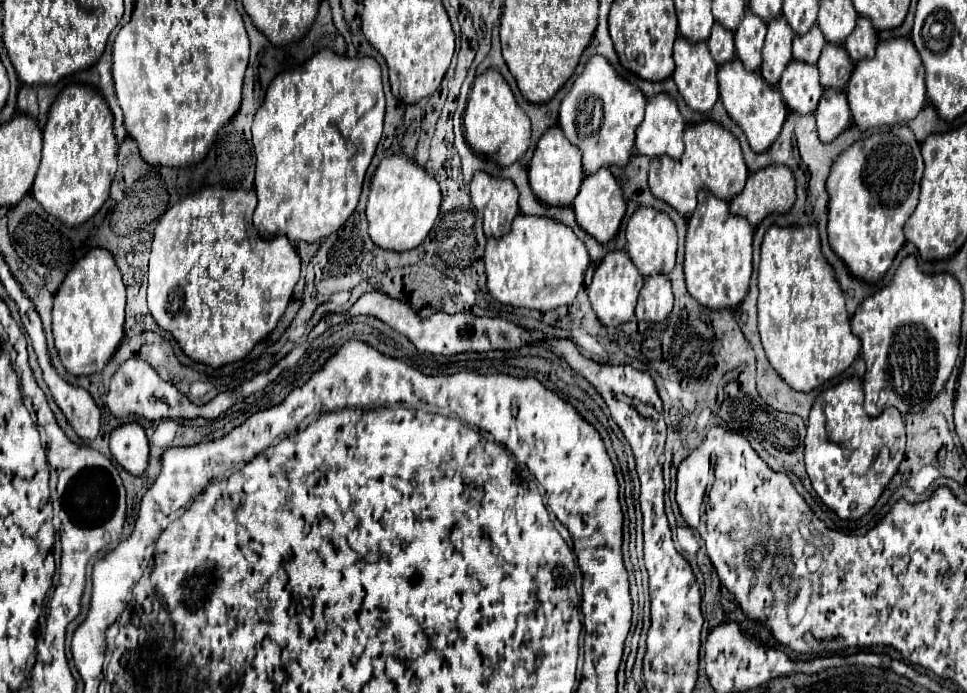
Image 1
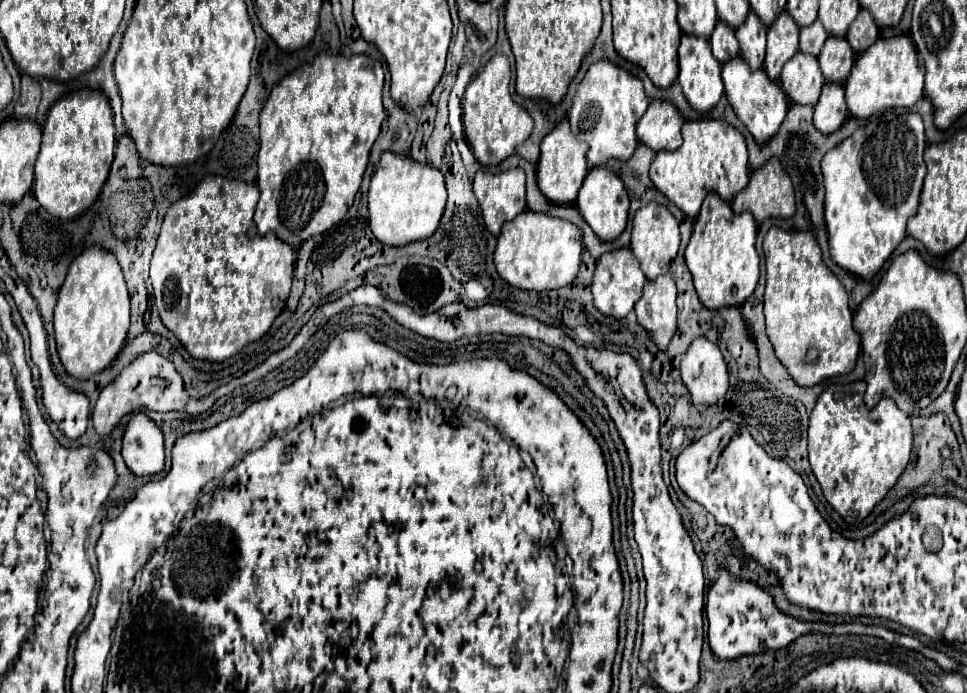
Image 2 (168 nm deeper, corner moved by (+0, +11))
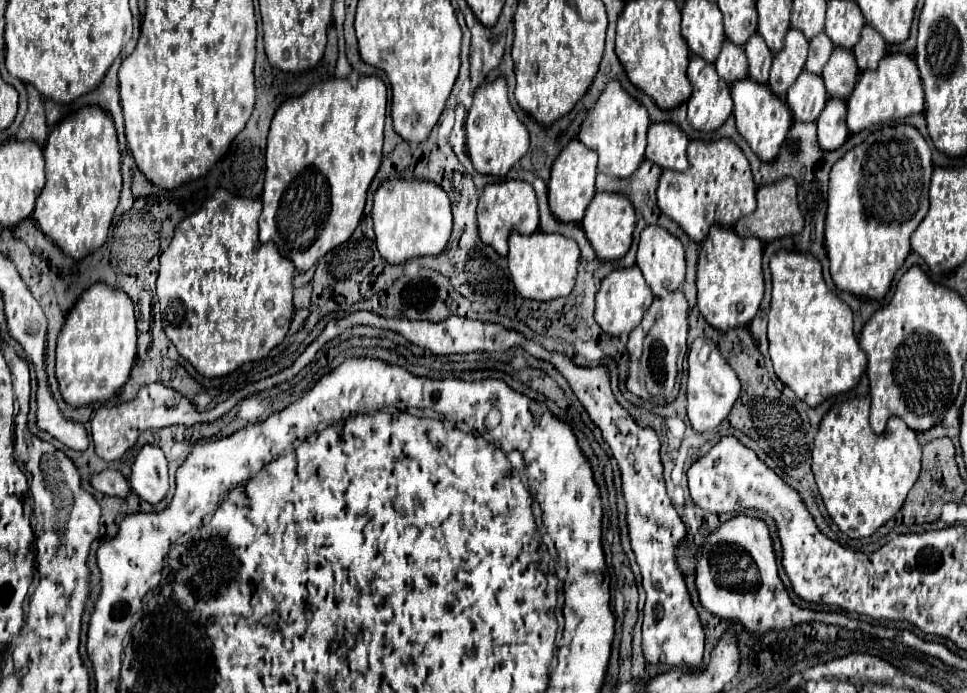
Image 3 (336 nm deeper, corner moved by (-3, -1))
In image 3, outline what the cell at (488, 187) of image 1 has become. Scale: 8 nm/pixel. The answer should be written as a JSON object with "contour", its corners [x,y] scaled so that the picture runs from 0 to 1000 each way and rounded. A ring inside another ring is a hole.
{"contour":[[[537,258],[504,264],[493,296],[493,328],[495,328],[495,345],[502,354],[508,354],[518,371],[522,371],[526,362],[524,345],[528,333],[549,339],[557,330],[557,299],[555,299],[553,273]]]}

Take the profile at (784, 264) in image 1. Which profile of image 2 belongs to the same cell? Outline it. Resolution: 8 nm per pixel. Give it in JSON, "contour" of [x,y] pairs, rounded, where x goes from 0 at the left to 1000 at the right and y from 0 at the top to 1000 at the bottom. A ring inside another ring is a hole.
{"contour":[[[798,328],[790,345],[792,368],[792,420],[790,420],[790,457],[792,481],[800,501],[802,515],[815,532],[825,556],[840,558],[854,544],[879,538],[889,509],[889,483],[881,472],[881,449],[877,443],[877,423],[867,400],[852,382],[848,354],[838,333],[811,333]]]}

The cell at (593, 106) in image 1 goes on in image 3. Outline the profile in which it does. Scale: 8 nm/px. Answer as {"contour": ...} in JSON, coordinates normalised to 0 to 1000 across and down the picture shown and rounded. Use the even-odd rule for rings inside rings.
{"contour":[[[638,114],[628,120],[626,131],[617,143],[615,154],[609,160],[607,172],[601,177],[599,203],[619,224],[619,247],[632,255],[650,255],[667,227],[667,195],[673,175],[669,157],[655,143]]]}

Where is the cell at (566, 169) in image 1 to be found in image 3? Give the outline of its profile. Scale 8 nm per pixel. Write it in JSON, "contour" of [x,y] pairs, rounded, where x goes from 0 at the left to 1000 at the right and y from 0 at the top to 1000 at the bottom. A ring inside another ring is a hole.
{"contour":[[[593,201],[574,229],[568,258],[568,299],[572,310],[582,322],[601,322],[607,296],[615,281],[615,253],[617,253],[617,227],[613,215],[607,215],[603,206]]]}

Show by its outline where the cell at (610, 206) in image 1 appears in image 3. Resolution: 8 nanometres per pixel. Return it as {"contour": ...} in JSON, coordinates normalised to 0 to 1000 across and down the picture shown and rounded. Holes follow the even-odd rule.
{"contour":[[[617,278],[613,284],[611,296],[607,299],[607,307],[601,319],[601,328],[603,328],[613,362],[617,365],[619,374],[638,377],[638,374],[646,371],[646,365],[653,356],[655,330],[657,330],[657,302],[655,302],[653,290],[648,290],[648,284],[644,284],[644,281]]]}

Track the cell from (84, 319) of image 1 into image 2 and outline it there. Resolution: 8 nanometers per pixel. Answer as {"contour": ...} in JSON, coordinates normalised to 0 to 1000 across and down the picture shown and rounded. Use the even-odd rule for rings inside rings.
{"contour":[[[95,354],[87,359],[87,365],[79,371],[79,377],[74,377],[66,411],[60,420],[60,437],[56,446],[56,481],[58,481],[60,512],[66,532],[79,547],[91,547],[103,538],[124,509],[130,492],[132,472],[134,472],[134,429],[130,420],[126,388],[114,362]]]}

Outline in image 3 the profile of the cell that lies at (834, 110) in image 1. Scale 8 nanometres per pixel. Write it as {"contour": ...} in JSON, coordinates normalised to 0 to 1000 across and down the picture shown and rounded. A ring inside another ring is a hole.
{"contour":[[[859,140],[851,157],[851,163],[845,172],[845,206],[851,218],[861,218],[868,215],[876,198],[878,198],[878,186],[874,177],[874,146],[872,143],[863,143]]]}

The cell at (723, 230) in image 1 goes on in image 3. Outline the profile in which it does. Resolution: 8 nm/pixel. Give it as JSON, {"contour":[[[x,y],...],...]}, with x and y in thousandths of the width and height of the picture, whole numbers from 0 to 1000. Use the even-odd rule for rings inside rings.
{"contour":[[[737,325],[723,362],[721,443],[729,463],[744,478],[770,472],[783,455],[789,434],[789,351],[781,342],[764,342],[756,328]]]}

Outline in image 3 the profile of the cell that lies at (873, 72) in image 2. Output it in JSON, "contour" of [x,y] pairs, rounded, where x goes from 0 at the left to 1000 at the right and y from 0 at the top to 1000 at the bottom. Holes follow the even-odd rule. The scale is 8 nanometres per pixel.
{"contour":[[[919,76],[909,88],[905,102],[892,102],[876,146],[876,180],[880,192],[888,192],[901,180],[936,172],[957,157],[957,134],[950,114],[946,85],[938,76]]]}

